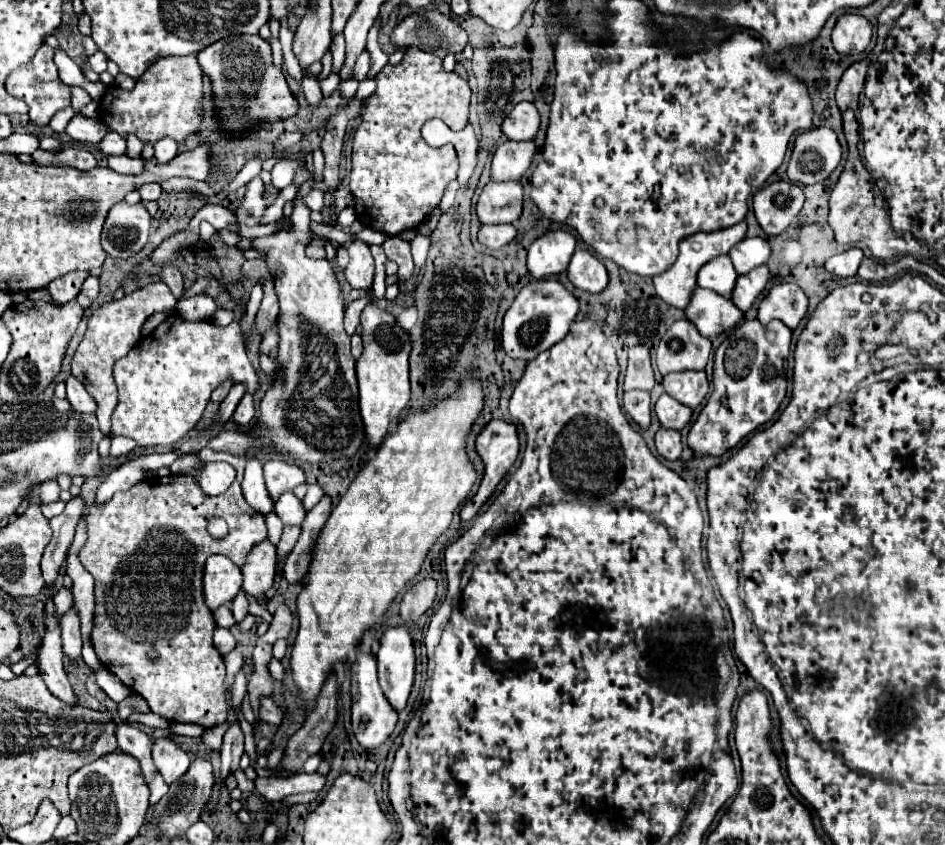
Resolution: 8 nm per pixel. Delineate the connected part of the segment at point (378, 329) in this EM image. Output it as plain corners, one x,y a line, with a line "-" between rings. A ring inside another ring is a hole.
367,304
361,314
361,338
363,354
357,360
357,380
359,380
359,408
365,424
365,434
369,444
379,444
389,432
393,420
399,418
401,410
409,402
409,350
411,338
393,314

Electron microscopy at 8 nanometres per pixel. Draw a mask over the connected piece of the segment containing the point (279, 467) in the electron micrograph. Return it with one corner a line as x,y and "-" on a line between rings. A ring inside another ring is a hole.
269,460
263,466
263,476
265,476
265,486
275,502
277,496
281,496
285,490
293,490
295,486
305,484
305,472
297,464
289,464
283,460

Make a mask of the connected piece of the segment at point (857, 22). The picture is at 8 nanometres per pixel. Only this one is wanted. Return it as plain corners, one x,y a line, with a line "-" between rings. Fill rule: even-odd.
847,12
837,18
831,40
837,52
855,54
855,52
863,52
869,46
871,34
873,34
873,26
865,16

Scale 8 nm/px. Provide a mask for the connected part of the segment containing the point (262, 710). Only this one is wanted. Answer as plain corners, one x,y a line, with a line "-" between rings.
267,696
259,698
259,718
269,724
281,724
281,708

